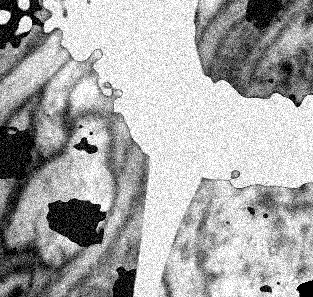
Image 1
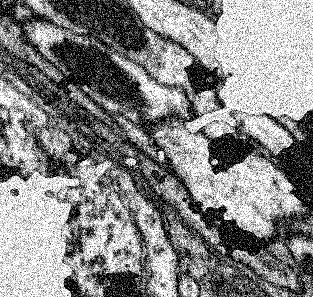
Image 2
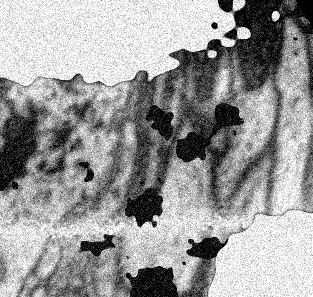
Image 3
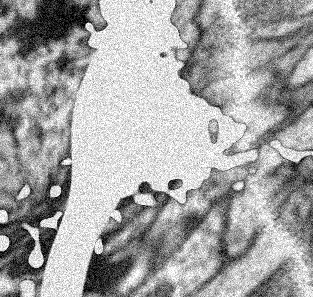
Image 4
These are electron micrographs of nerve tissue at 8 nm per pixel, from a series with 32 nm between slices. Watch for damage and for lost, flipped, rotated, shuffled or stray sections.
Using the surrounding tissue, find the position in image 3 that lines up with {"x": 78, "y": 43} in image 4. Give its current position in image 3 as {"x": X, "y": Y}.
{"x": 45, "y": 161}

